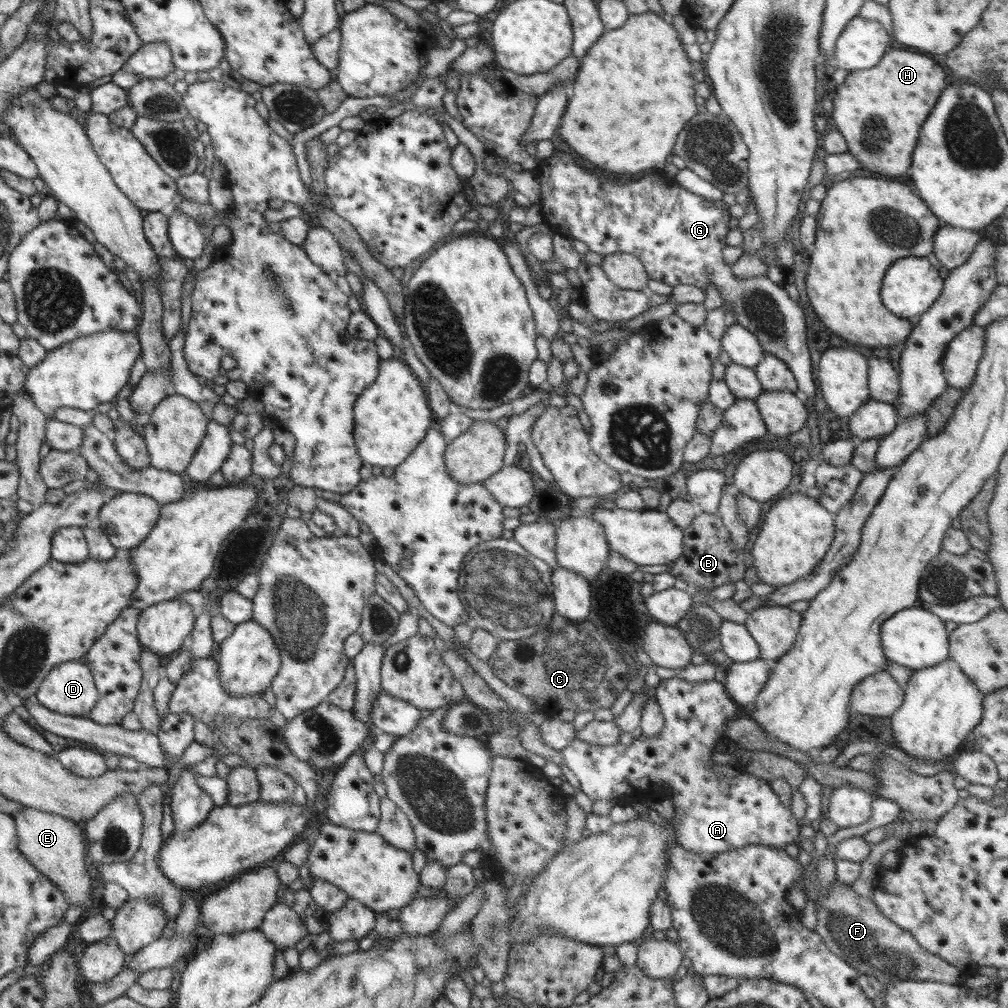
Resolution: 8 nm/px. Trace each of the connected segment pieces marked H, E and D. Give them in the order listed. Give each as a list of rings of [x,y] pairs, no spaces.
[[[888,50],[874,68],[849,71],[844,83],[830,85],[834,94],[832,120],[846,138],[848,152],[861,166],[888,176],[906,176],[920,126],[938,98],[938,90],[930,90],[930,84],[946,86],[940,64],[922,54]]]
[[[23,807],[13,815],[13,819],[18,835],[19,851],[63,892],[69,906],[90,908],[94,873],[89,871],[85,862],[87,842],[81,825],[70,818],[30,807]]]
[[[79,661],[53,666],[34,695],[42,706],[54,712],[84,719],[88,719],[98,697],[90,669]]]

